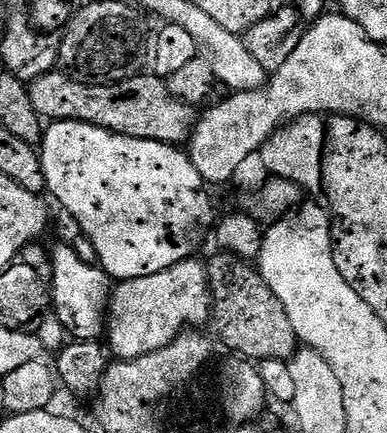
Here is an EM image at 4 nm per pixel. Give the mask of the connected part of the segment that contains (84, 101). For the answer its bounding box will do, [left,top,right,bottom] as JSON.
[28,70,199,146]

